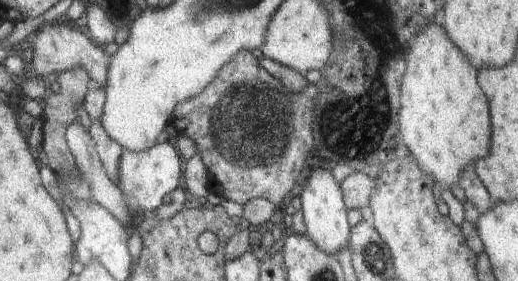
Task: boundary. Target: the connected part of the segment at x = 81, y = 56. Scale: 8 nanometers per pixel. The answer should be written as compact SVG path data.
M66 21L63 24L46 22L39 26L36 32L34 41L32 41L32 51L34 53L31 63L31 75L48 78L68 69L82 67L82 69L86 69L91 81L94 81L100 89L105 87L110 56L102 51L99 44L96 44L84 33L66 25Z

